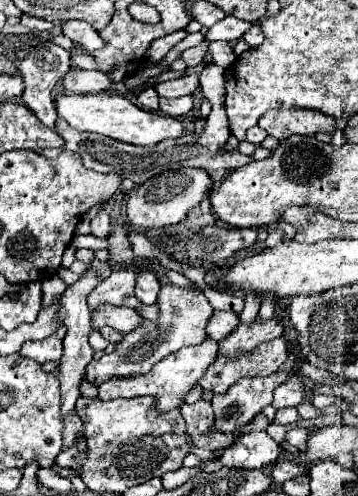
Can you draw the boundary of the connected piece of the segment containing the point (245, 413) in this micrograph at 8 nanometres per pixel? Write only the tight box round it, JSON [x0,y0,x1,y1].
[212,371,288,431]

